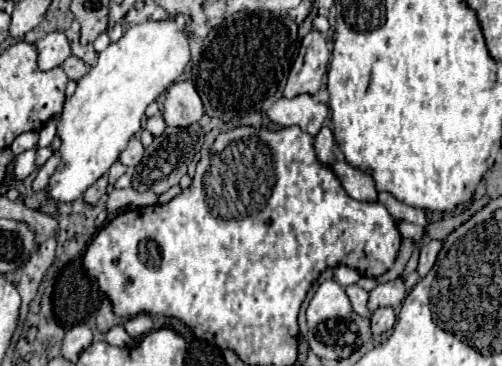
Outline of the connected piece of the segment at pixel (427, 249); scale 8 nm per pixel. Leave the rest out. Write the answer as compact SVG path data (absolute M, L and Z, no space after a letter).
M428 240L426 244L422 244L420 260L418 260L418 274L420 274L420 278L424 278L432 270L440 250L442 250L442 242L440 240Z

